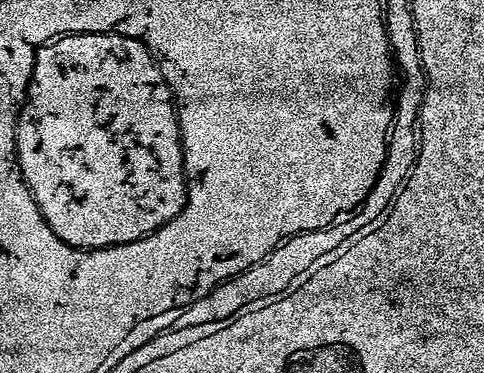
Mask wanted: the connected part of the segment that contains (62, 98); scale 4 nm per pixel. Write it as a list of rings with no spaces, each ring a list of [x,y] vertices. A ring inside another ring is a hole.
[[[69,34],[54,43],[50,49],[38,51],[35,70],[31,74],[31,84],[27,90],[28,101],[23,103],[19,112],[19,128],[17,131],[17,165],[23,174],[23,183],[31,193],[47,227],[64,242],[80,252],[99,250],[106,252],[117,246],[131,246],[148,238],[158,230],[169,225],[177,216],[181,216],[187,207],[187,176],[183,172],[183,143],[179,137],[179,115],[177,102],[171,89],[167,87],[161,68],[155,65],[155,58],[141,42],[126,38],[120,34]],[[49,150],[75,150],[75,170],[67,174],[67,180],[57,178],[55,174],[55,156]],[[115,170],[123,170],[123,178],[115,178]],[[83,178],[91,178],[91,190],[79,190],[83,186]]]

